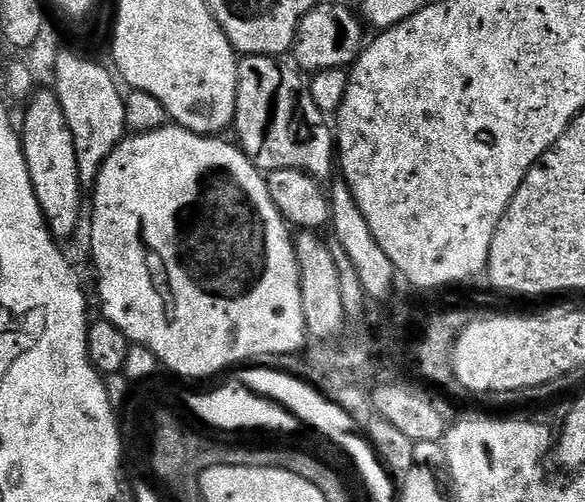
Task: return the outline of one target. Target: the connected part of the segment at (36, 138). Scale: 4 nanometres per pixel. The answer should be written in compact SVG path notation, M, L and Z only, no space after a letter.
M53 89L40 90L29 99L30 107L22 118L22 126L20 122L22 151L26 157L28 172L32 176L36 200L44 212L48 228L55 239L63 240L62 238L73 236L74 229L82 218L84 187L80 168L76 164L76 144L72 140L72 128L68 128L68 120L64 120L64 108L60 108L60 100Z

